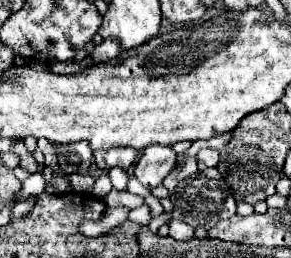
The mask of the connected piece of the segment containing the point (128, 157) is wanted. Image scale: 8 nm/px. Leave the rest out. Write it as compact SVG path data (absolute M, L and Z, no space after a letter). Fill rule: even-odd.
M110 148L106 152L94 152L94 160L98 168L104 170L110 170L114 166L128 170L136 158L138 158L138 150L134 148Z

